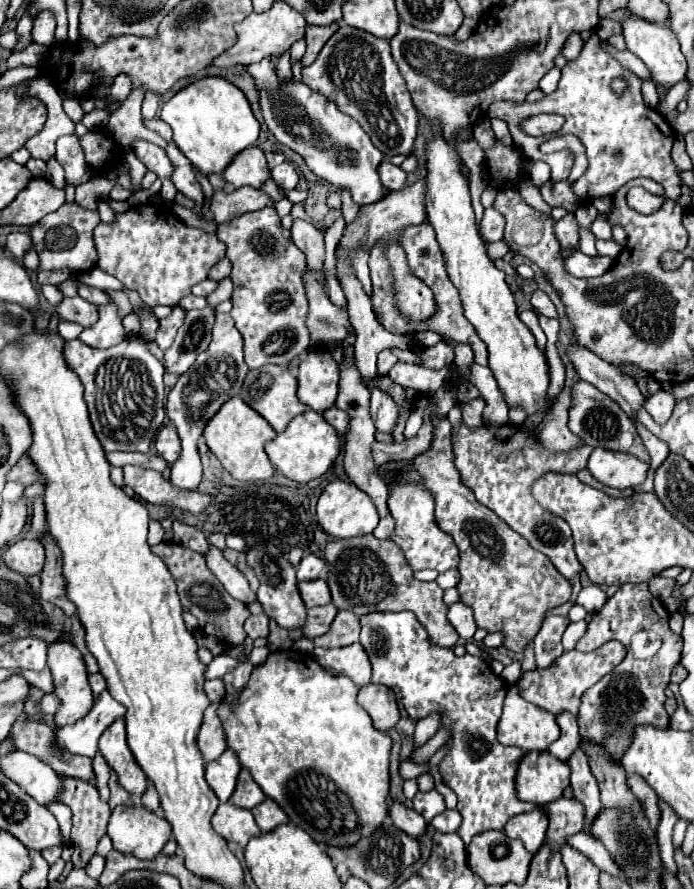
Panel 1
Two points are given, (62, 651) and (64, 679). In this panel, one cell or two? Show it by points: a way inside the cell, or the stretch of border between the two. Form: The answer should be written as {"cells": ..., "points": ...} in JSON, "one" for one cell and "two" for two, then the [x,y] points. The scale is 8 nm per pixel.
{"cells":"one","points":[[61,666]]}

